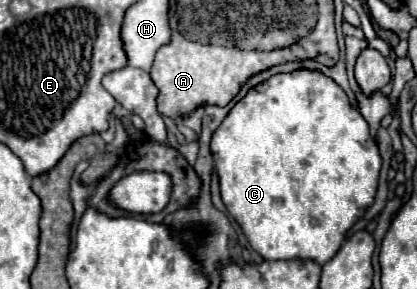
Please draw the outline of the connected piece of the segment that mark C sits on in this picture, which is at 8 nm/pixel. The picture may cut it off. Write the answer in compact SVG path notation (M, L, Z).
M300 68L294 72L286 72L286 74L276 74L268 80L264 80L262 84L254 86L248 90L248 94L236 102L232 106L232 110L228 112L228 116L224 118L224 122L220 124L220 128L214 132L212 136L212 156L214 156L214 166L220 178L220 192L222 192L222 200L228 208L228 212L236 218L236 222L242 226L250 246L264 258L264 260L292 260L292 258L306 258L306 260L314 260L318 264L328 262L338 248L344 242L346 232L350 230L350 226L364 216L364 212L372 206L374 202L374 194L376 194L376 186L378 186L378 174L380 174L380 166L382 166L382 156L378 150L376 140L370 136L370 128L368 122L364 120L364 116L360 114L360 110L354 110L354 106L350 104L346 92L326 74L322 74L320 70L308 70L308 68Z

